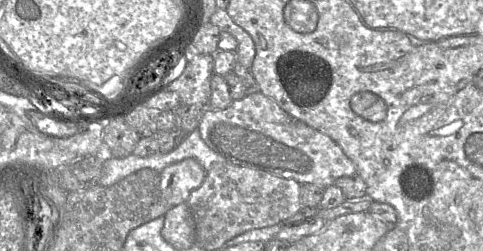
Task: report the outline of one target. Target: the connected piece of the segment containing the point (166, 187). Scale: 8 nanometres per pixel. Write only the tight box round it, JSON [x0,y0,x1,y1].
[160,158,206,207]

